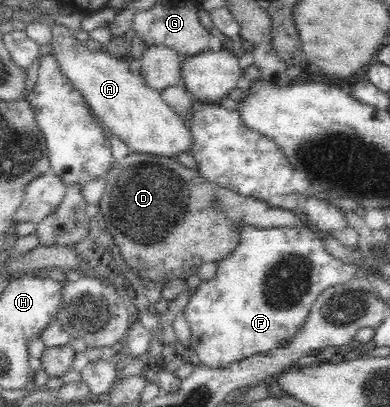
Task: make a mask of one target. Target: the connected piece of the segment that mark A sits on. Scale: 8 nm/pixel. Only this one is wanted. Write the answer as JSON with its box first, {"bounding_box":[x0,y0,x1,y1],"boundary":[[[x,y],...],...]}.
{"bounding_box":[44,25,192,157],"boundary":[[[51,25],[52,34],[44,52],[53,55],[59,71],[81,92],[94,115],[132,152],[174,157],[192,148],[192,136],[181,117],[165,101],[160,91],[147,86],[140,75],[133,75],[124,59],[101,49],[87,49],[85,41],[73,36],[65,25]]]}

